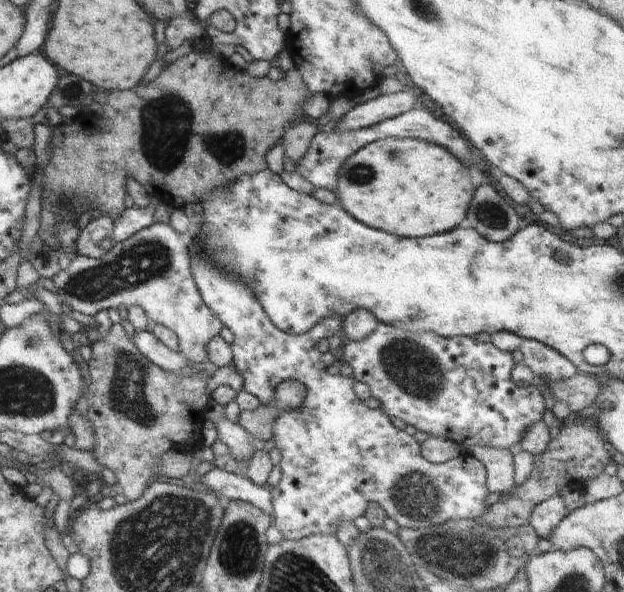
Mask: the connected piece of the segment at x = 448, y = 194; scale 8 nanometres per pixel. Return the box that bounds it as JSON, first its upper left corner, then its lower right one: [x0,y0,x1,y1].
[336,137,476,238]

